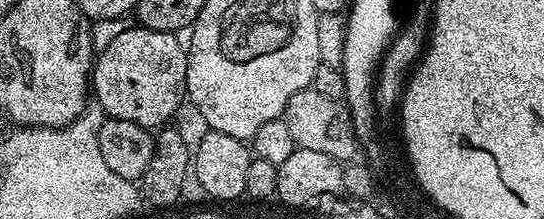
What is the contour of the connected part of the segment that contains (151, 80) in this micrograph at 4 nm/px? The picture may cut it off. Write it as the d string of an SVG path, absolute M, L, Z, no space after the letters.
M136 24L118 36L107 39L103 43L104 51L97 53L90 75L90 90L95 101L102 104L105 115L118 120L130 120L130 124L138 124L145 128L163 127L176 114L176 109L186 98L184 85L186 84L186 68L188 67L188 51L185 43L176 34L145 30Z

